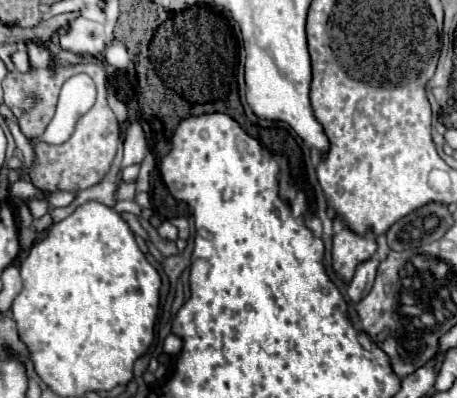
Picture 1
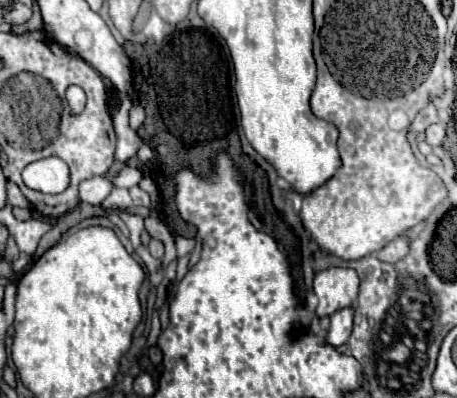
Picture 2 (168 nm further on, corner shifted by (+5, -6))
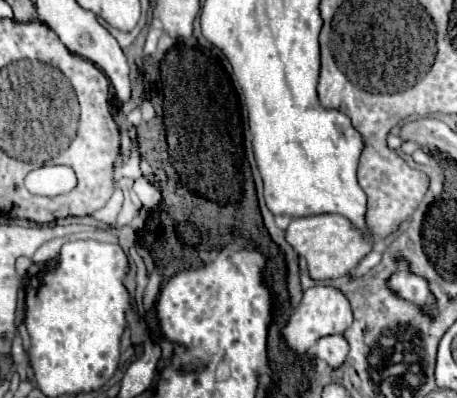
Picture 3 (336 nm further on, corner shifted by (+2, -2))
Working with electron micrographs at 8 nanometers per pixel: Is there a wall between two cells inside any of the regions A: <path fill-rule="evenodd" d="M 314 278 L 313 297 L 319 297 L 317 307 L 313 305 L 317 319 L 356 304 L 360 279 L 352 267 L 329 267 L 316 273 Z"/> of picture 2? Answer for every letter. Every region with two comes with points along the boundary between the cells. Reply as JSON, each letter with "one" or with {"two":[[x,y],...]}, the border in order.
{"A":"one"}

